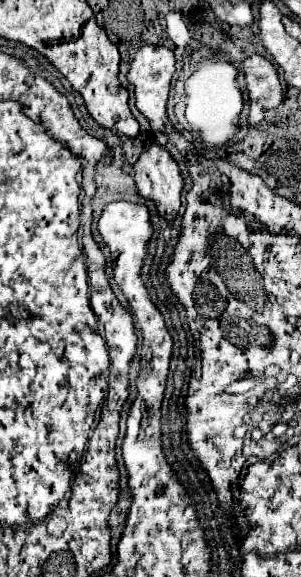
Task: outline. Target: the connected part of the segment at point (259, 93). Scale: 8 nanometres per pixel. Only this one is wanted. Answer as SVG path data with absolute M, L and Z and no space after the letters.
M253 55L243 61L245 81L249 97L259 101L263 109L275 109L283 101L283 87L279 83L279 73L261 55Z

